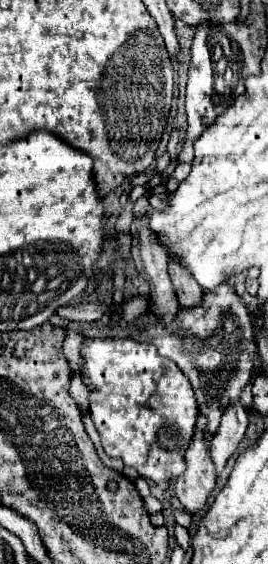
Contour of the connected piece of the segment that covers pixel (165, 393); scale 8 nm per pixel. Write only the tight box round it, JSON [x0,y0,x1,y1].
[80,339,196,483]

